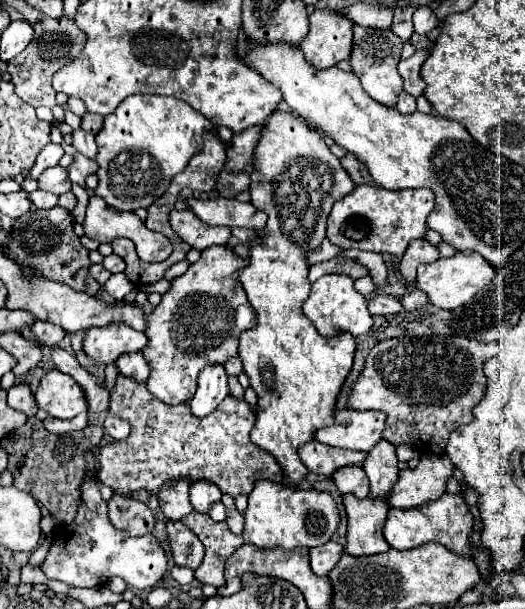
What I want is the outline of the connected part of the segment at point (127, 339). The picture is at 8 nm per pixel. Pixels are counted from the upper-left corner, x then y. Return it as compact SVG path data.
M107 324L101 328L91 328L85 334L83 350L89 358L109 364L121 354L141 352L147 346L147 336L129 324Z

